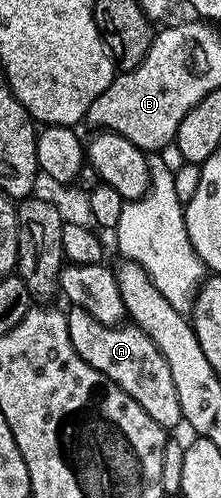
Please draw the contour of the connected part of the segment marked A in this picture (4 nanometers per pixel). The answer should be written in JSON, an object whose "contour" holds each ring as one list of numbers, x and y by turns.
{"contour":[[70,306,65,315,72,348,80,352,80,360,84,360,84,364,92,364,96,372,108,376,108,380,128,392,128,396,132,396,132,400,136,400,136,404,140,404,140,408,144,408,156,424,167,428,183,425,180,399,176,396,172,372,168,372,168,360,164,360,160,348,156,348,154,341,140,327,133,324,102,324,96,316,88,316,88,312,79,306]]}

